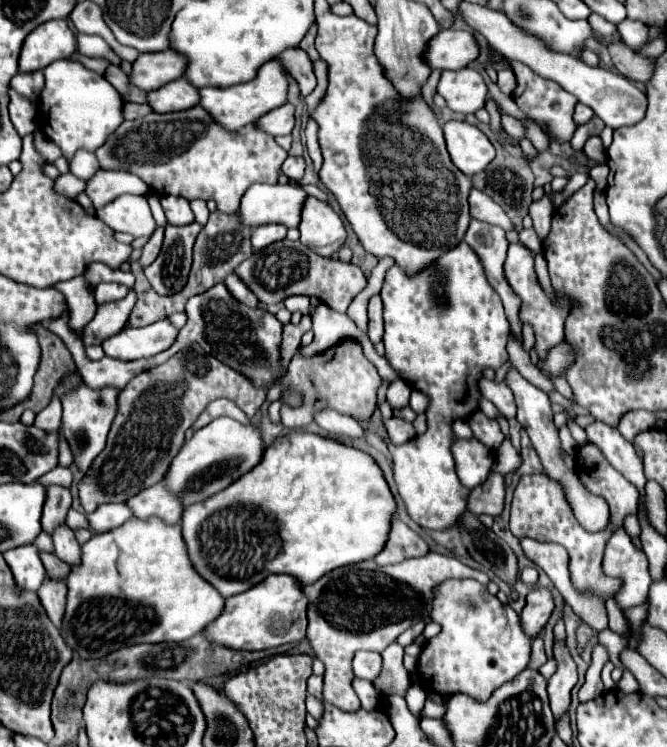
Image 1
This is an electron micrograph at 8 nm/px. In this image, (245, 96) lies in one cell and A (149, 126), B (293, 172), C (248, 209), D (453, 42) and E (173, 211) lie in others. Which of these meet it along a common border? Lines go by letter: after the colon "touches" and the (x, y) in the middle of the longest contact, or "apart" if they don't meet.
A: touches (221, 124)
B: apart
C: apart
D: apart
E: apart

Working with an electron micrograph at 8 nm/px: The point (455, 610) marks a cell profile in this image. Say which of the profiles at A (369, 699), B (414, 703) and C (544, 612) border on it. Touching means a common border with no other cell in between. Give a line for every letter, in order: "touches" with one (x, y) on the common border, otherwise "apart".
A: apart
B: touches (421, 685)
C: touches (523, 627)

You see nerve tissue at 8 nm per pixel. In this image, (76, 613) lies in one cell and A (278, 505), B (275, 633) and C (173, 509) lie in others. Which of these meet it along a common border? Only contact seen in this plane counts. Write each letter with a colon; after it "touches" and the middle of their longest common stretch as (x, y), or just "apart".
A: touches (195, 567)
B: touches (217, 617)
C: touches (158, 517)

